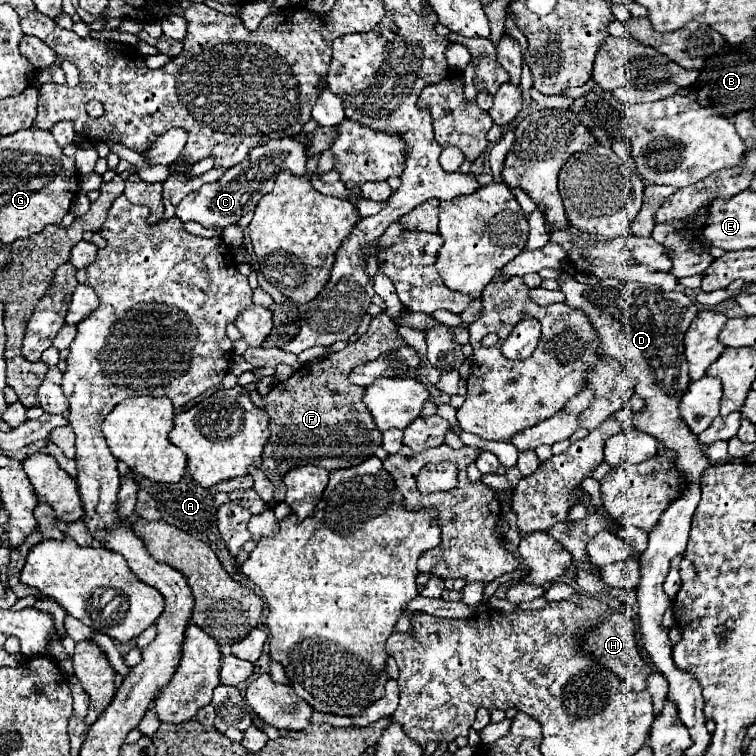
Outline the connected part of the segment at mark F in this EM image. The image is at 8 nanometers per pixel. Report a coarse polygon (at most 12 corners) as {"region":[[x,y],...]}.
{"region":[[382,312],[342,352],[250,400],[270,416],[260,468],[352,468],[382,442],[354,366],[406,346]]}

